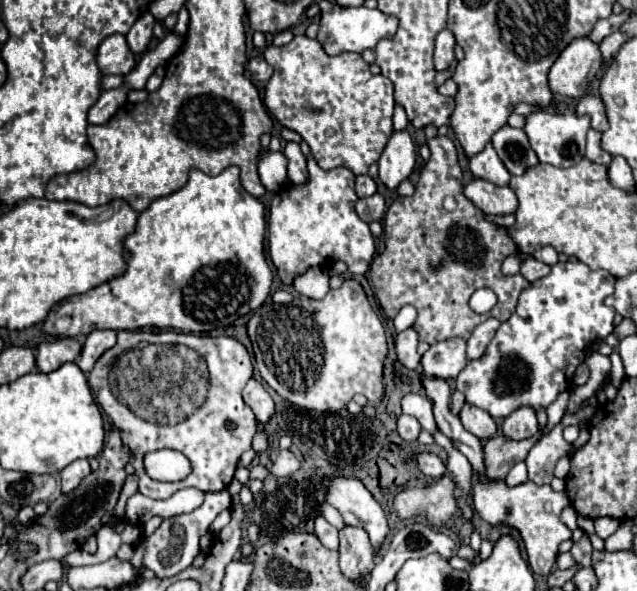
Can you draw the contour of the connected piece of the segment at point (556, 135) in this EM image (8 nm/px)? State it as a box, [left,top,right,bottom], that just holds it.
[525,101,589,169]

